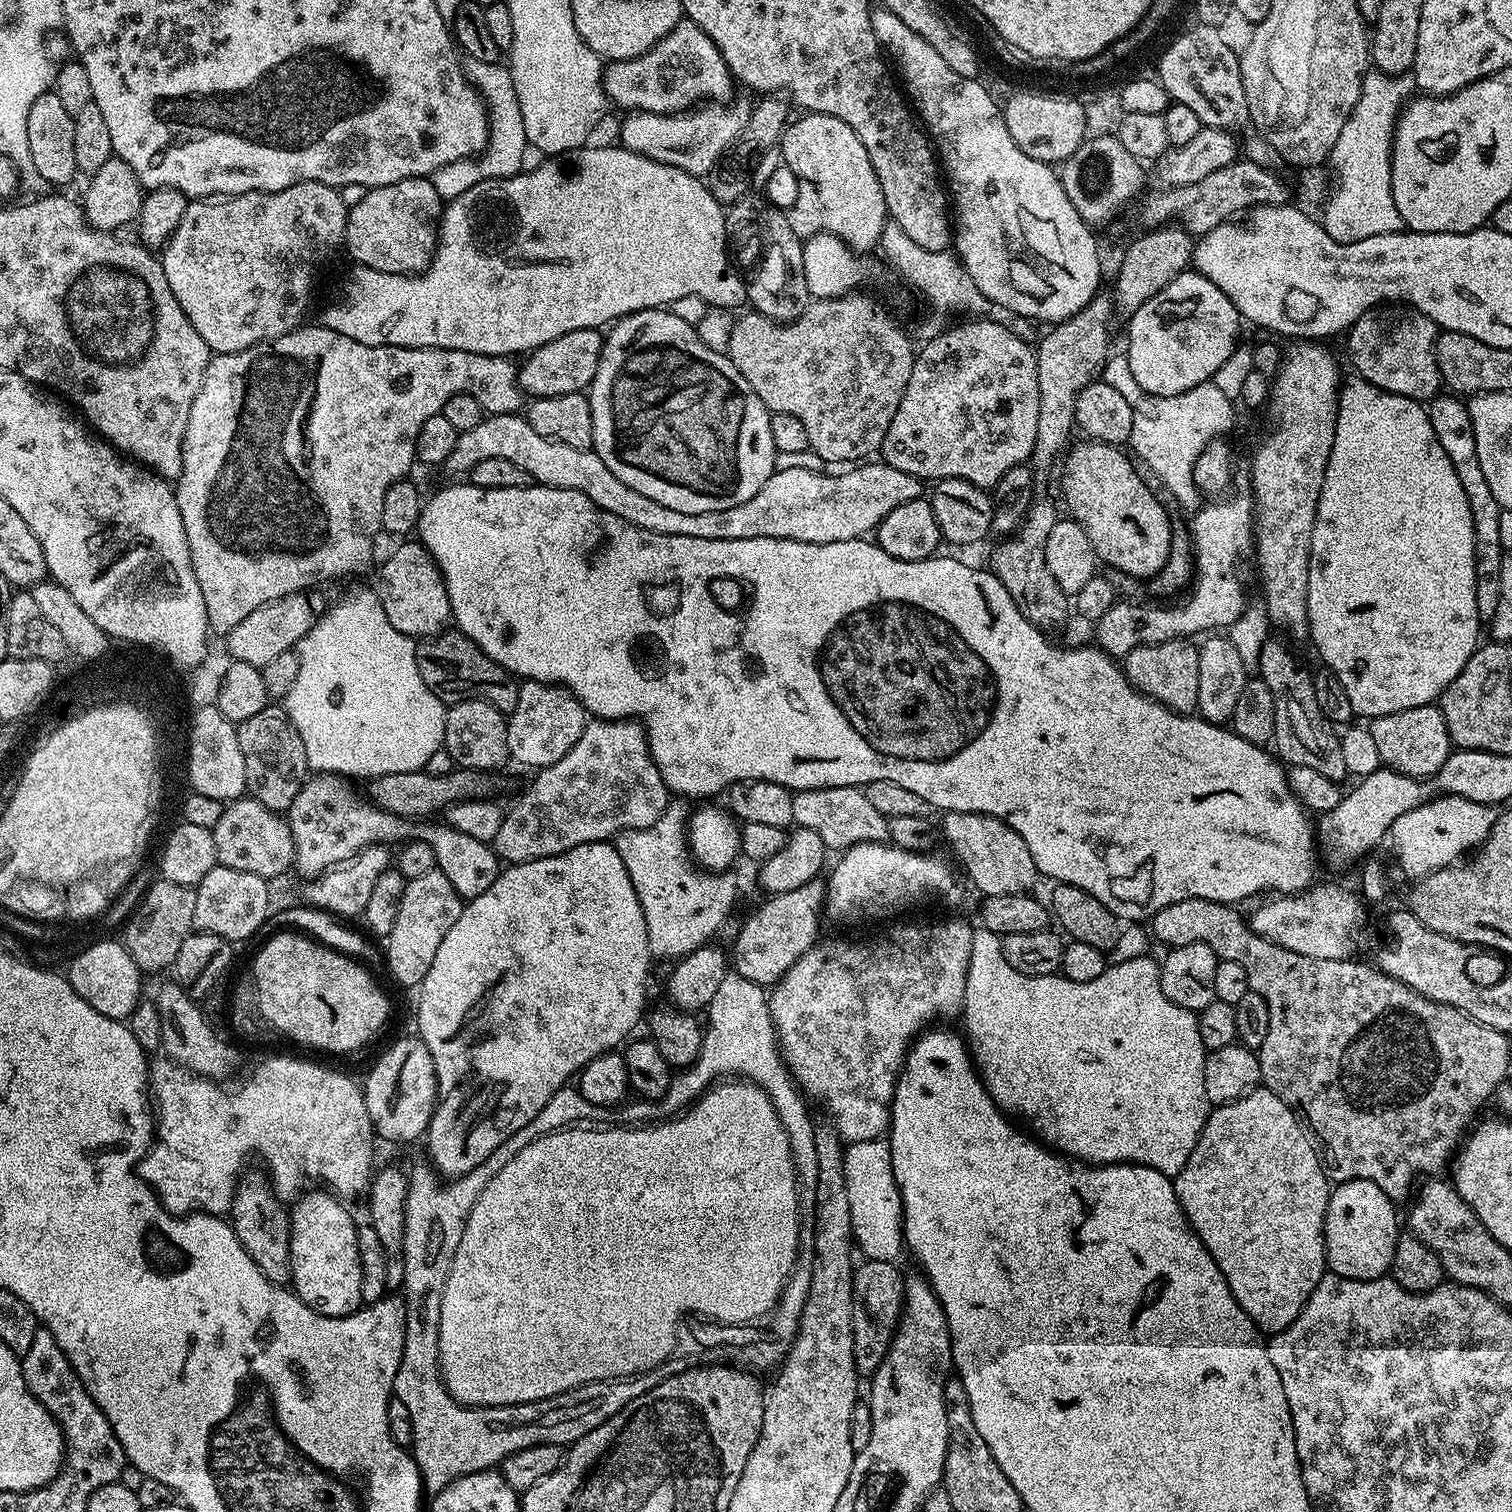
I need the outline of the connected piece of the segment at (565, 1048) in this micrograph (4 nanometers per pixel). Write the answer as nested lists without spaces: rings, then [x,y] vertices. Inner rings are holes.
[[[607,840],[574,846],[574,850],[566,850],[550,858],[508,864],[497,874],[494,882],[490,882],[490,890],[486,890],[486,894],[478,894],[478,898],[465,903],[458,922],[450,926],[446,938],[442,938],[442,946],[438,946],[438,954],[434,954],[430,974],[426,974],[418,986],[420,1005],[416,1008],[416,1024],[420,1027],[418,1035],[434,1058],[436,1071],[436,1109],[432,1111],[426,1133],[428,1156],[444,1178],[464,1176],[474,1170],[474,1166],[486,1162],[486,1158],[490,1158],[490,1154],[494,1154],[494,1150],[498,1150],[498,1146],[502,1146],[514,1130],[522,1130],[530,1118],[536,1117],[538,1110],[554,1098],[557,1090],[571,1081],[568,1080],[571,1076],[573,1079],[594,1057],[619,1049],[633,1035],[631,1032],[635,1030],[636,1023],[639,1020],[641,1023],[646,1012],[644,995],[648,992],[648,963],[653,963],[653,960],[648,950],[646,918],[642,914],[634,882],[630,882],[630,874],[626,874],[626,865],[618,855],[615,843]]]

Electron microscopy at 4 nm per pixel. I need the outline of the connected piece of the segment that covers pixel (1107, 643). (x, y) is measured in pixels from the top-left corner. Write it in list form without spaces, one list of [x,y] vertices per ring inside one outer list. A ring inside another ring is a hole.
[[[1227,439],[1212,440],[1202,450],[1198,462],[1194,466],[1194,482],[1205,497],[1217,496],[1217,500],[1201,503],[1195,509],[1190,520],[1192,534],[1192,550],[1194,553],[1194,583],[1190,591],[1183,597],[1184,604],[1180,602],[1152,602],[1147,608],[1144,604],[1123,604],[1117,602],[1102,614],[1102,618],[1095,621],[1095,643],[1103,648],[1113,658],[1123,658],[1143,644],[1161,644],[1181,638],[1192,638],[1195,632],[1211,633],[1213,630],[1226,630],[1239,616],[1244,613],[1246,599],[1244,600],[1244,580],[1240,577],[1240,559],[1243,556],[1251,557],[1254,552],[1254,505],[1252,503],[1252,490],[1247,475],[1236,472],[1236,460],[1232,457],[1232,448]]]

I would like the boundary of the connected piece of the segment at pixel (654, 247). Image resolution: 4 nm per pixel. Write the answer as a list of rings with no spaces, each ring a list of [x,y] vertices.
[[[585,146],[569,152],[563,158],[545,159],[545,164],[521,170],[518,175],[511,178],[478,182],[478,186],[470,186],[466,194],[458,194],[458,198],[447,201],[440,217],[436,252],[427,268],[419,274],[403,276],[359,266],[353,267],[353,272],[345,278],[344,285],[340,288],[340,297],[325,310],[323,327],[338,334],[346,334],[346,338],[354,338],[354,342],[362,342],[366,346],[392,344],[395,348],[449,348],[512,358],[515,357],[515,352],[533,352],[538,346],[546,346],[546,342],[554,342],[554,338],[562,338],[562,334],[570,334],[570,330],[603,329],[622,316],[629,316],[644,308],[670,306],[678,298],[687,296],[702,298],[705,304],[713,308],[743,309],[748,299],[748,289],[741,273],[728,265],[726,212],[714,198],[709,185],[701,177],[691,176],[686,170],[651,160],[649,156],[631,152],[623,146],[592,147]]]

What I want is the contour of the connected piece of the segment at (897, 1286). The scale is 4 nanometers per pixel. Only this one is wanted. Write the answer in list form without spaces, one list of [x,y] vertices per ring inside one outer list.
[[[864,1260],[863,1263],[852,1273],[852,1296],[856,1301],[852,1307],[852,1329],[854,1330],[854,1362],[857,1373],[861,1377],[871,1377],[876,1368],[888,1353],[888,1345],[892,1343],[892,1338],[896,1334],[896,1326],[902,1311],[902,1301],[904,1299],[904,1280],[897,1265],[893,1262],[874,1262]]]

